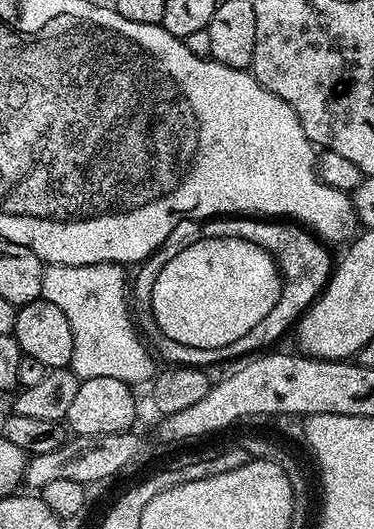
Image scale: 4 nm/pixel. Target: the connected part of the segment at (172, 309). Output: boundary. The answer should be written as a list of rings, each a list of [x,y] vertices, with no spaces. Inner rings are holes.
[[[200,238],[185,250],[179,251],[167,262],[155,278],[151,294],[151,306],[159,330],[183,346],[213,348],[227,346],[235,338],[243,338],[247,330],[255,330],[281,297],[283,277],[273,256],[259,246],[239,238]]]

